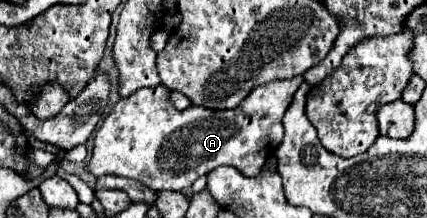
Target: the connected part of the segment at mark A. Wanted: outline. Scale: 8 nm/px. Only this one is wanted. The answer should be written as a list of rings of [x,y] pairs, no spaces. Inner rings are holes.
[[[297,76],[257,86],[249,98],[233,110],[209,110],[191,104],[179,112],[169,102],[169,90],[165,86],[135,90],[113,106],[97,130],[89,170],[93,176],[113,174],[133,178],[155,192],[187,192],[199,176],[209,174],[217,166],[233,166],[245,176],[257,176],[265,160],[281,144],[281,120],[301,82],[303,76]]]

